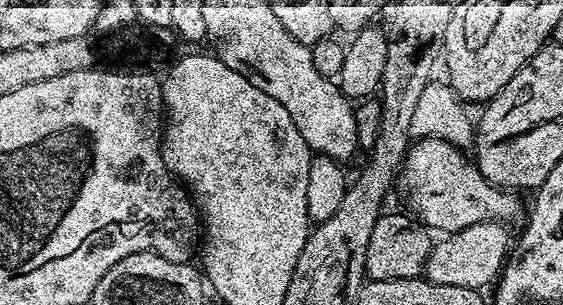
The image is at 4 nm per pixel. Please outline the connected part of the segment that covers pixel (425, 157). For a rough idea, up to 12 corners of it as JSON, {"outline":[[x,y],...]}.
{"outline":[[417,139],[398,184],[440,234],[509,222],[515,191],[496,187],[461,149]]}

